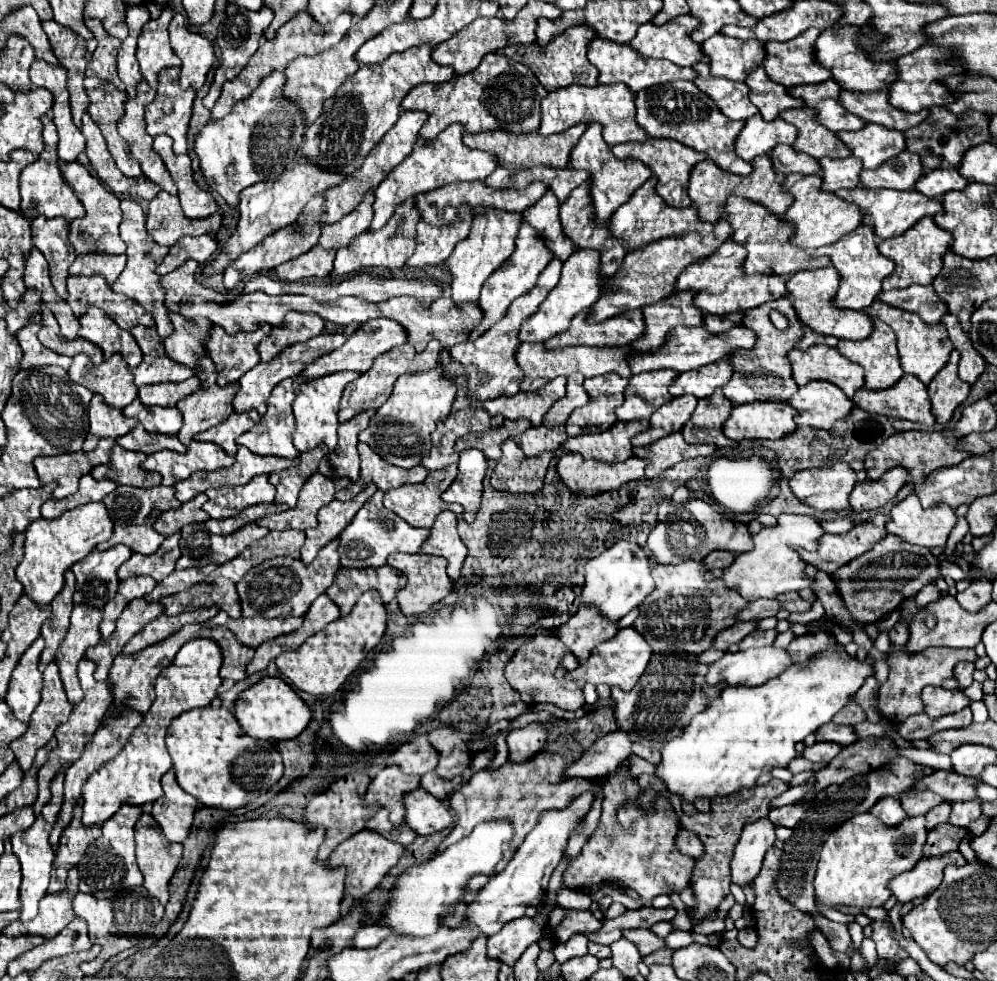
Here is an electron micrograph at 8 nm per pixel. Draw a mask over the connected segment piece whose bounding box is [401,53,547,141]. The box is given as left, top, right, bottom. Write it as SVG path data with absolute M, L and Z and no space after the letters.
M489 53L483 57L477 69L469 75L455 77L449 83L423 83L415 87L401 103L403 111L425 111L429 119L419 131L425 141L435 139L451 123L461 123L465 133L485 133L485 131L507 131L507 133L537 133L539 129L539 103L547 95L545 87L537 77L521 63Z

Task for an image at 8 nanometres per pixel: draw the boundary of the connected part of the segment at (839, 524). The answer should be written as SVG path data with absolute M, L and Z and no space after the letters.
M849 515L837 517L833 520L821 520L822 527L825 527L827 533L843 533L843 531L851 531L851 527L855 525L855 521Z

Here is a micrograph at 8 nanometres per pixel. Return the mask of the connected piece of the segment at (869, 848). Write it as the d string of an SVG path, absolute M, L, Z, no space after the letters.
M871 813L855 815L833 829L823 843L815 875L815 895L833 909L837 909L837 905L853 905L857 909L881 907L891 897L889 879L919 863L925 841L927 829L923 815L907 817L897 827L885 827Z

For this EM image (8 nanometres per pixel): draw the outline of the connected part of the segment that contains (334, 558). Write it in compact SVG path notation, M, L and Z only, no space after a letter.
M337 539L327 543L311 565L303 565L299 559L293 557L277 557L269 559L253 571L249 571L241 583L237 583L237 593L241 599L241 617L303 617L309 605L327 591L333 583L333 575L339 569L339 555L337 555Z

